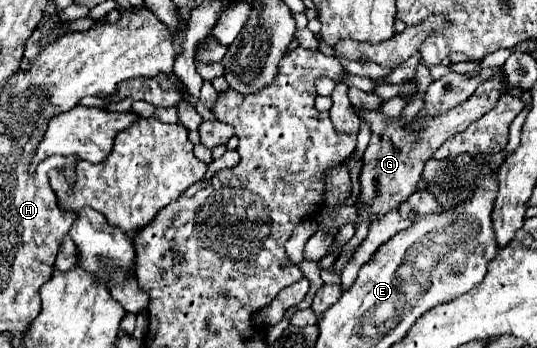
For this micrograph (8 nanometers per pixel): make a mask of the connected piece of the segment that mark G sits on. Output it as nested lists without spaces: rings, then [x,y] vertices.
[[[492,79],[492,83],[482,83],[474,95],[470,95],[464,103],[448,109],[446,113],[438,113],[434,117],[414,117],[414,131],[412,125],[404,119],[390,119],[378,109],[362,109],[356,111],[362,121],[370,125],[372,139],[368,143],[363,155],[363,164],[360,170],[360,195],[358,195],[358,223],[362,221],[380,221],[386,213],[400,209],[402,203],[418,189],[420,173],[424,163],[432,157],[432,153],[456,133],[462,133],[472,121],[480,119],[482,113],[488,113],[502,93],[502,79]]]

